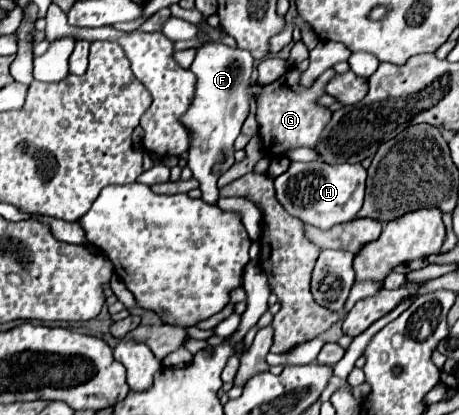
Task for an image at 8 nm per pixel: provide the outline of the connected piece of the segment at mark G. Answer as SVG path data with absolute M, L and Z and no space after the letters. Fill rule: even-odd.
M290 69L278 81L260 87L262 95L258 99L256 121L258 121L258 127L260 127L260 137L262 137L266 155L282 157L292 147L314 147L318 143L318 139L322 135L322 129L324 129L324 123L328 123L332 113L326 107L316 105L316 99L324 93L324 87L326 87L328 79L332 79L334 75L336 75L336 71L328 69L310 89L304 89L300 85L300 81L298 81L300 79L300 71L298 69ZM292 79L296 79L294 85L290 83Z

